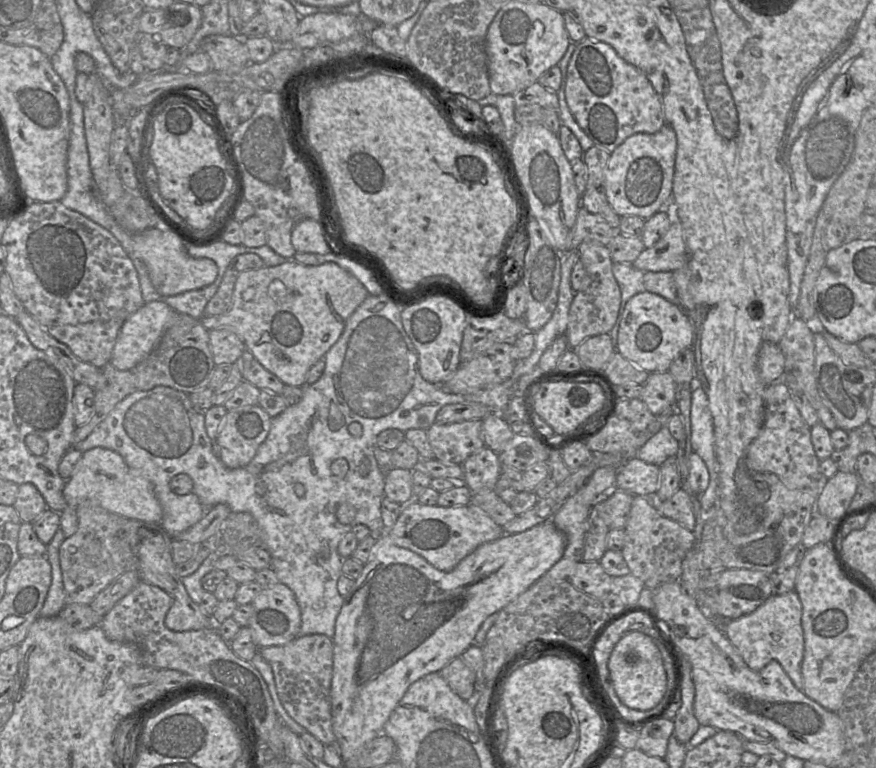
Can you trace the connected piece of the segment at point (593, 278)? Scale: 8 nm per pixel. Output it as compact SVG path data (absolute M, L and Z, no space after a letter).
M584 241L578 247L586 276L581 290L575 292L570 306L569 321L566 326L566 338L570 348L576 348L591 336L609 333L620 317L621 290L616 281L608 247L598 241Z

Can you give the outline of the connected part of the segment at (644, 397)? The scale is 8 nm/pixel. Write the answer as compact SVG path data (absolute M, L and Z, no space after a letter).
M669 372L650 373L643 385L640 399L655 416L675 405L678 384Z

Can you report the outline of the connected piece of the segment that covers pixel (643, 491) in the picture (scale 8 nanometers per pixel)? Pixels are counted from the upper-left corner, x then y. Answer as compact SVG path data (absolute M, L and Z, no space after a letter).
M634 457L616 472L615 487L634 496L655 494L659 488L660 468Z

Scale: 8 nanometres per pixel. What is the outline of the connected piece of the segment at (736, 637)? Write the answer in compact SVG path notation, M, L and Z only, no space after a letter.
M793 590L785 594L771 595L750 614L732 620L716 621L751 670L760 671L770 661L776 660L795 687L803 691L801 663L804 653L804 637L801 619L802 604L798 594Z

